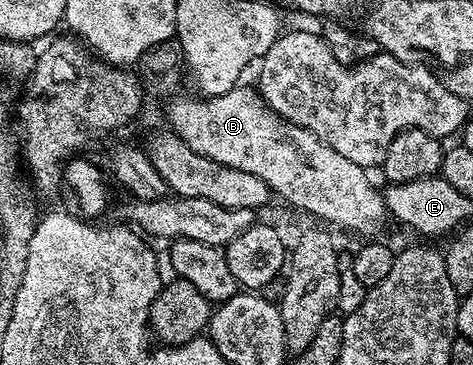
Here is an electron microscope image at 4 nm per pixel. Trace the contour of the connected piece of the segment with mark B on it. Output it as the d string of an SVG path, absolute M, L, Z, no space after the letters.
M238 85L222 95L210 95L201 99L177 99L169 107L169 123L174 135L178 135L195 153L203 153L203 157L211 157L225 166L239 169L246 173L253 173L260 180L265 181L274 196L282 195L293 207L314 215L317 219L326 219L345 231L354 231L361 237L377 237L381 226L387 218L385 196L380 190L373 188L368 179L366 168L355 165L355 161L347 161L340 153L335 153L315 133L303 129L299 125L289 123L286 119L276 115L265 104L260 90L253 91L246 85Z

